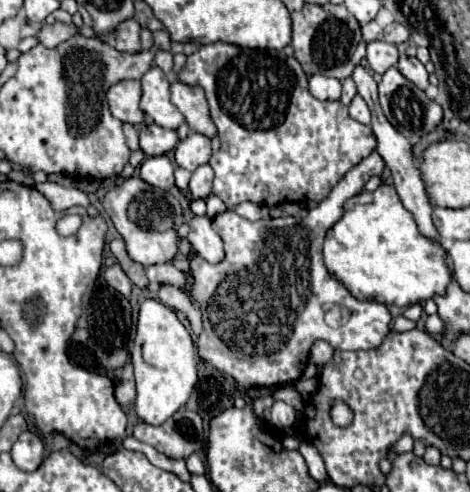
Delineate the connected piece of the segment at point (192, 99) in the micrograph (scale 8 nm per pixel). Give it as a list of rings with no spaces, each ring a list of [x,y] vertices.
[[[180,81],[172,83],[172,103],[184,115],[190,131],[200,133],[204,137],[216,137],[216,125],[210,117],[210,109],[202,89],[180,85]]]

